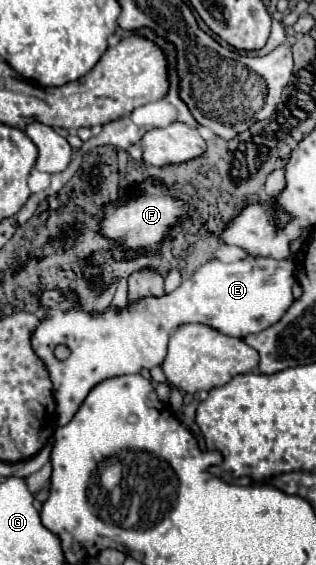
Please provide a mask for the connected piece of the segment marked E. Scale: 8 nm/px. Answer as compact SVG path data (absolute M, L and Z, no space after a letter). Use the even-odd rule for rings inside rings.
M249 257L243 261L233 261L233 263L223 263L223 261L207 261L205 265L199 267L199 271L193 273L193 277L187 277L181 287L177 287L171 295L163 297L147 297L141 299L135 305L125 307L121 313L115 309L109 309L103 315L93 315L85 313L77 301L75 295L63 297L61 291L45 291L41 297L41 303L49 307L49 317L41 321L41 325L33 333L33 349L35 353L43 359L43 363L49 369L53 387L55 387L55 399L57 399L57 413L59 413L59 425L65 425L71 421L87 393L101 381L117 375L127 375L127 373L139 373L141 369L153 369L163 363L167 355L167 341L171 331L177 325L183 323L205 323L225 335L231 337L247 337L251 333L259 333L279 321L283 313L291 307L293 303L293 289L295 285L295 263L293 259L273 259L273 257ZM57 345L65 345L71 349L71 355L65 361L55 359L53 351Z

